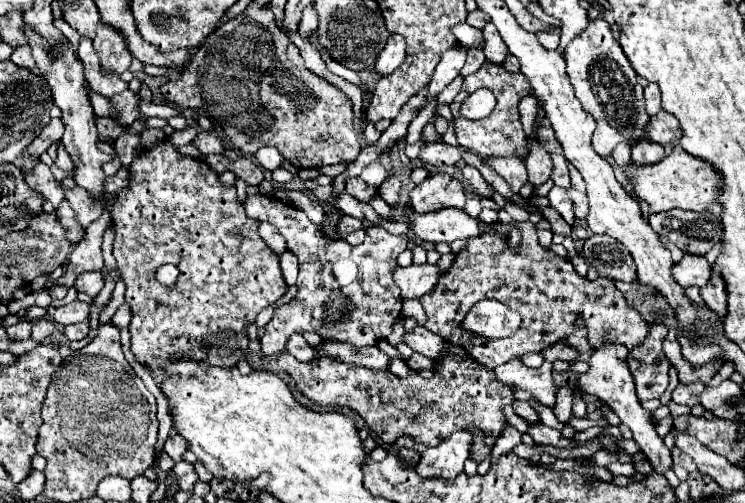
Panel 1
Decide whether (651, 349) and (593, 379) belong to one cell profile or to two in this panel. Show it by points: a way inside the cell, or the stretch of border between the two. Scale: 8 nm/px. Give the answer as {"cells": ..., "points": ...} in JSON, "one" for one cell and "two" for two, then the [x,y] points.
{"cells":"two","points":[[629,351],[626,362],[628,363],[629,371],[632,373],[633,376],[633,383],[635,384],[636,396],[641,401]]}

